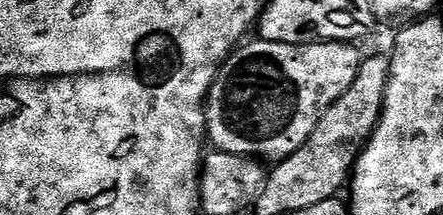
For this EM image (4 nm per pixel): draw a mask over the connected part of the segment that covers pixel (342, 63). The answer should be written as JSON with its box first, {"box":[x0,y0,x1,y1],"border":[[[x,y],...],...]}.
{"box":[205,40,363,160],"border":[[[260,40],[248,42],[246,41],[244,44],[238,46],[229,55],[229,59],[221,65],[221,71],[217,74],[216,80],[211,84],[209,96],[205,104],[205,132],[208,141],[212,145],[214,142],[214,147],[217,150],[222,150],[228,154],[245,154],[249,158],[258,160],[266,160],[265,158],[273,158],[272,160],[290,158],[308,140],[311,132],[315,132],[315,128],[322,116],[327,112],[327,108],[331,108],[331,104],[335,104],[335,100],[339,100],[353,87],[355,76],[359,72],[363,61],[363,54],[357,51],[358,47],[356,45],[348,42],[312,42],[310,46],[279,44],[278,42],[263,42]]]}

